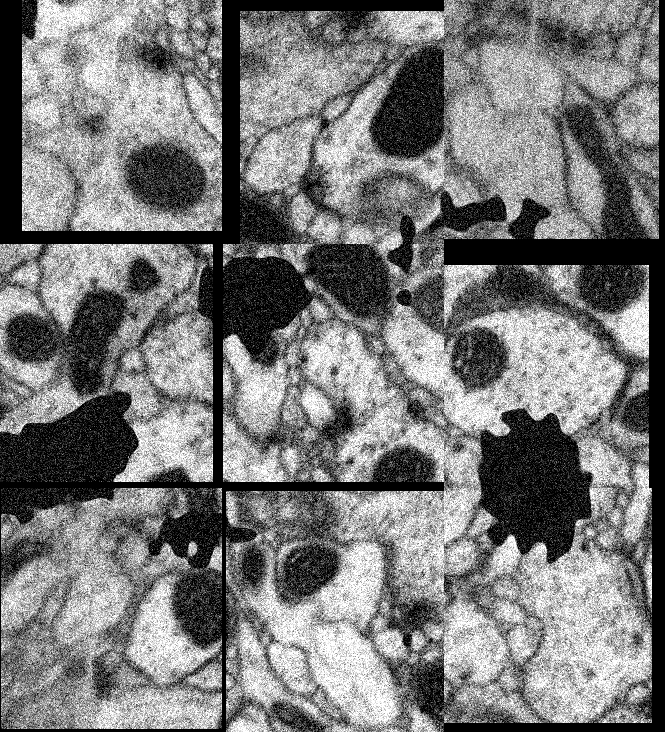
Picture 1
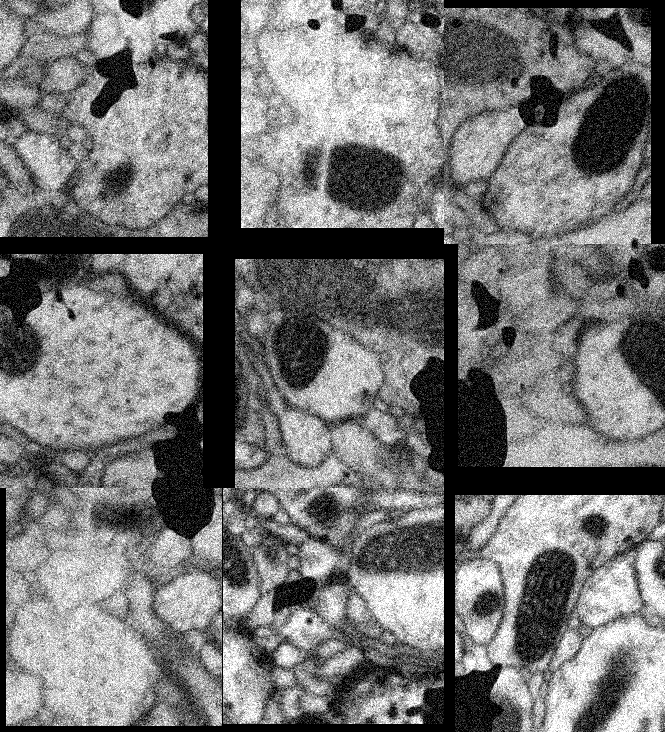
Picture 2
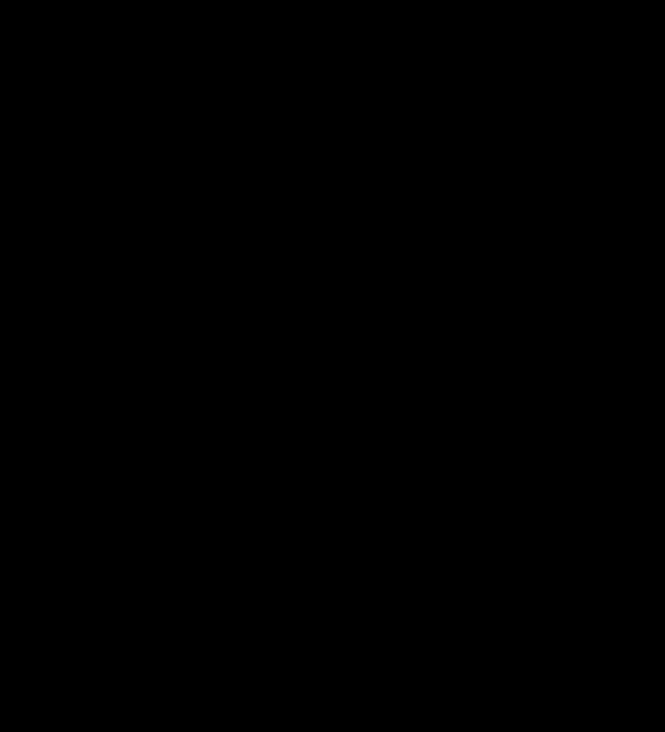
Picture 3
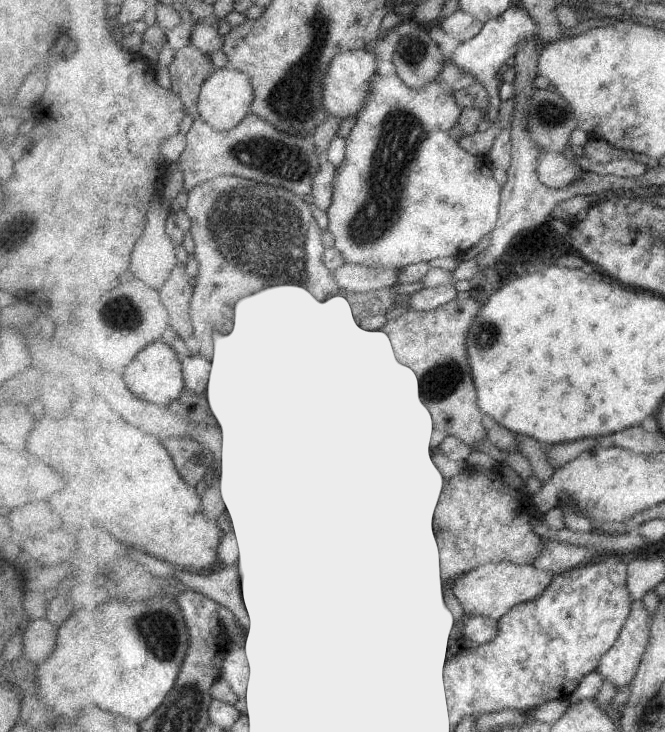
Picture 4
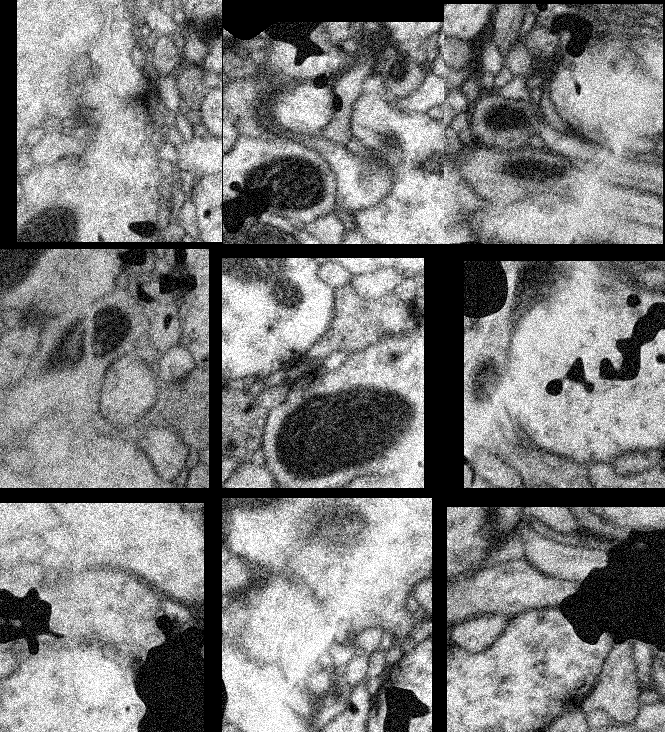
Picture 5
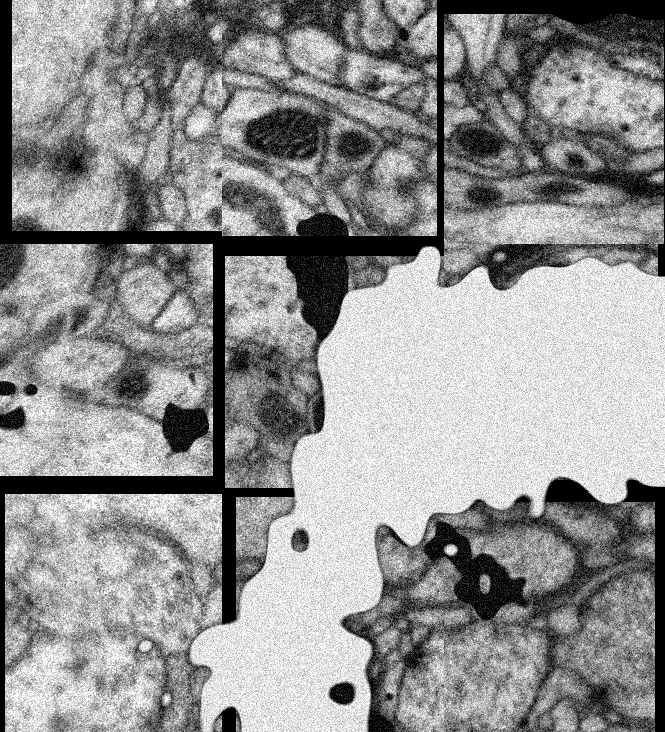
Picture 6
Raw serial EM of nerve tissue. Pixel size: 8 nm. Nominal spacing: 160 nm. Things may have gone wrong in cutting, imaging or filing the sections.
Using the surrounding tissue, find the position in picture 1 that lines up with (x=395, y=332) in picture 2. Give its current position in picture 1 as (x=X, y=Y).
(x=400, y=546)

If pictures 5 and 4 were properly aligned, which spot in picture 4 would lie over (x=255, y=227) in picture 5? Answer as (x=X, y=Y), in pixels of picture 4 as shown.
(x=251, y=196)

